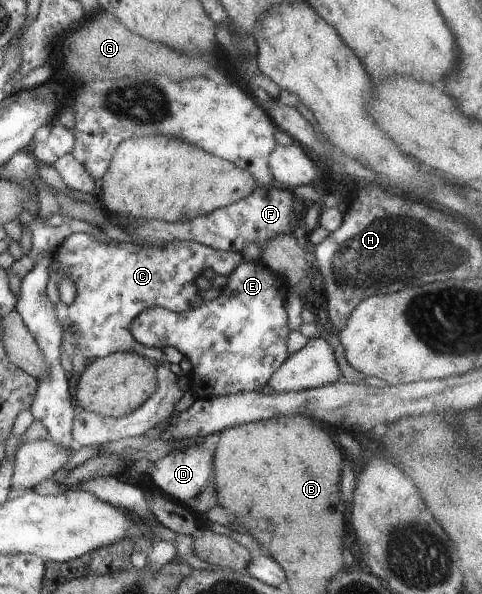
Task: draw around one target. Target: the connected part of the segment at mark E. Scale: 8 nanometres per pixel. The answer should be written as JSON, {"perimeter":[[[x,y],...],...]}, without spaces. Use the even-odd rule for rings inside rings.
{"perimeter":[[[243,262],[227,274],[229,279],[221,295],[195,310],[175,313],[153,307],[143,310],[131,322],[131,334],[137,342],[153,348],[172,346],[192,364],[186,387],[195,400],[267,390],[271,376],[289,358],[285,300],[289,289],[279,276],[260,262]]]}

